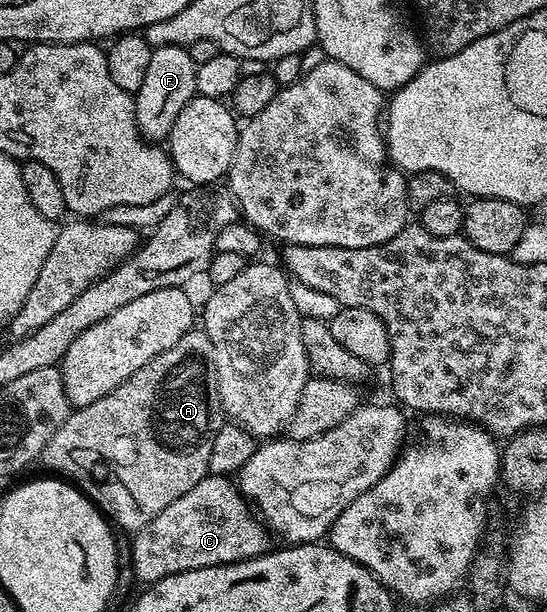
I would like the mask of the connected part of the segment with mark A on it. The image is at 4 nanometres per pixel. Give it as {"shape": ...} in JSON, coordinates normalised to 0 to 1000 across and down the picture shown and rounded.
{"shape":[[[353,536],[316,569],[302,569],[302,575],[280,582],[265,601],[250,601],[207,641],[185,647],[185,654],[170,654],[170,660],[132,668],[119,693],[82,725],[75,755],[93,766],[88,770],[143,794],[216,864],[245,869],[272,856],[280,843],[302,837],[316,817],[338,810],[353,791],[380,779],[391,714],[410,691],[389,562],[377,539]]]}

